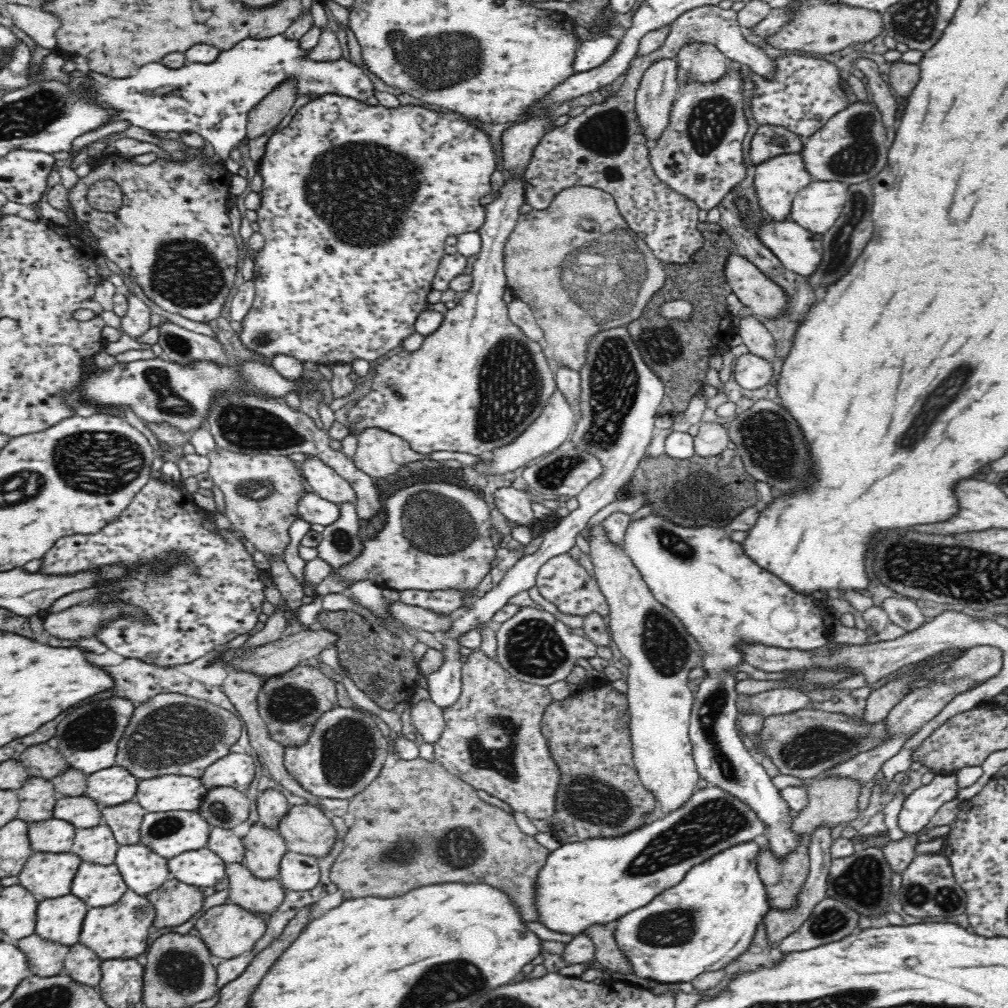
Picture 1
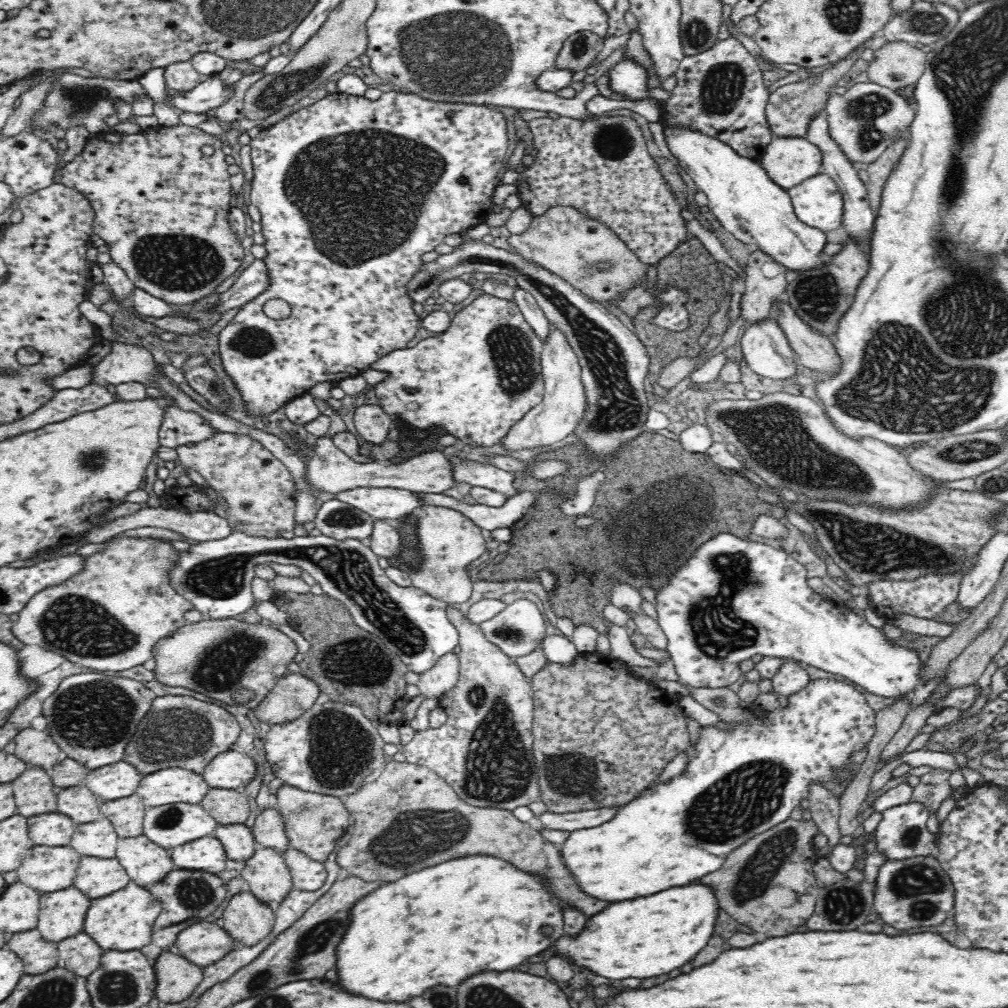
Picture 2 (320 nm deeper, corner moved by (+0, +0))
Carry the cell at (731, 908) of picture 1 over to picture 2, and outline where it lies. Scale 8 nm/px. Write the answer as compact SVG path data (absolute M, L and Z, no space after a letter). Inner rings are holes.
M693 882L648 898L610 904L594 918L588 918L586 928L576 938L564 934L550 950L604 978L652 978L688 964L706 946L720 912L711 888Z

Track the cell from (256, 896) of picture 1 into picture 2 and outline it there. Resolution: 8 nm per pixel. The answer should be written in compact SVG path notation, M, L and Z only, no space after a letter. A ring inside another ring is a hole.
M236 894L221 912L220 927L234 939L237 946L257 946L274 926L274 907L265 906L254 894Z

